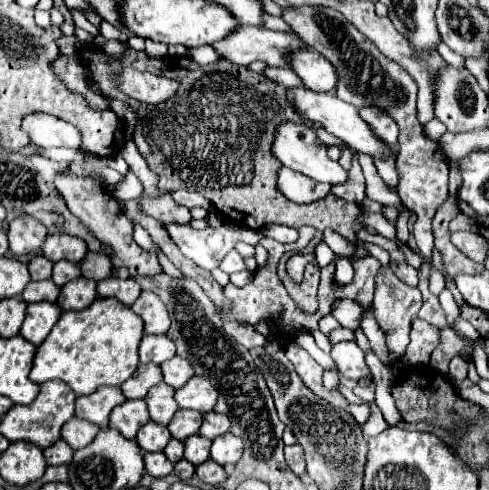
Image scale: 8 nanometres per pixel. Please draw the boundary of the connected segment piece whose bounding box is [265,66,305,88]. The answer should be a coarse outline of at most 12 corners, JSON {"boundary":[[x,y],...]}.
{"boundary":[[267,68],[267,76],[287,88],[305,88],[287,68]]}

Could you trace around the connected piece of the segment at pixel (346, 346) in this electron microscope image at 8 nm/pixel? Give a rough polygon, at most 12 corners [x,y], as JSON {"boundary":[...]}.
{"boundary":[[355,342],[331,350],[339,372],[349,380],[369,376],[363,352]]}

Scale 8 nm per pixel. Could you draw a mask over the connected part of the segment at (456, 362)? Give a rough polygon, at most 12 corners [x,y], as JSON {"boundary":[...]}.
{"boundary":[[455,356],[449,364],[449,376],[467,378],[467,362]]}

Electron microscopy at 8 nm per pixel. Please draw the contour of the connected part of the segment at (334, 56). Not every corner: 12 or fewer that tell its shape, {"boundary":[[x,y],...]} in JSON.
{"boundary":[[325,6],[283,20],[339,70],[337,98],[399,124],[397,194],[433,266],[431,222],[447,200],[449,158],[417,120],[415,80]]}

